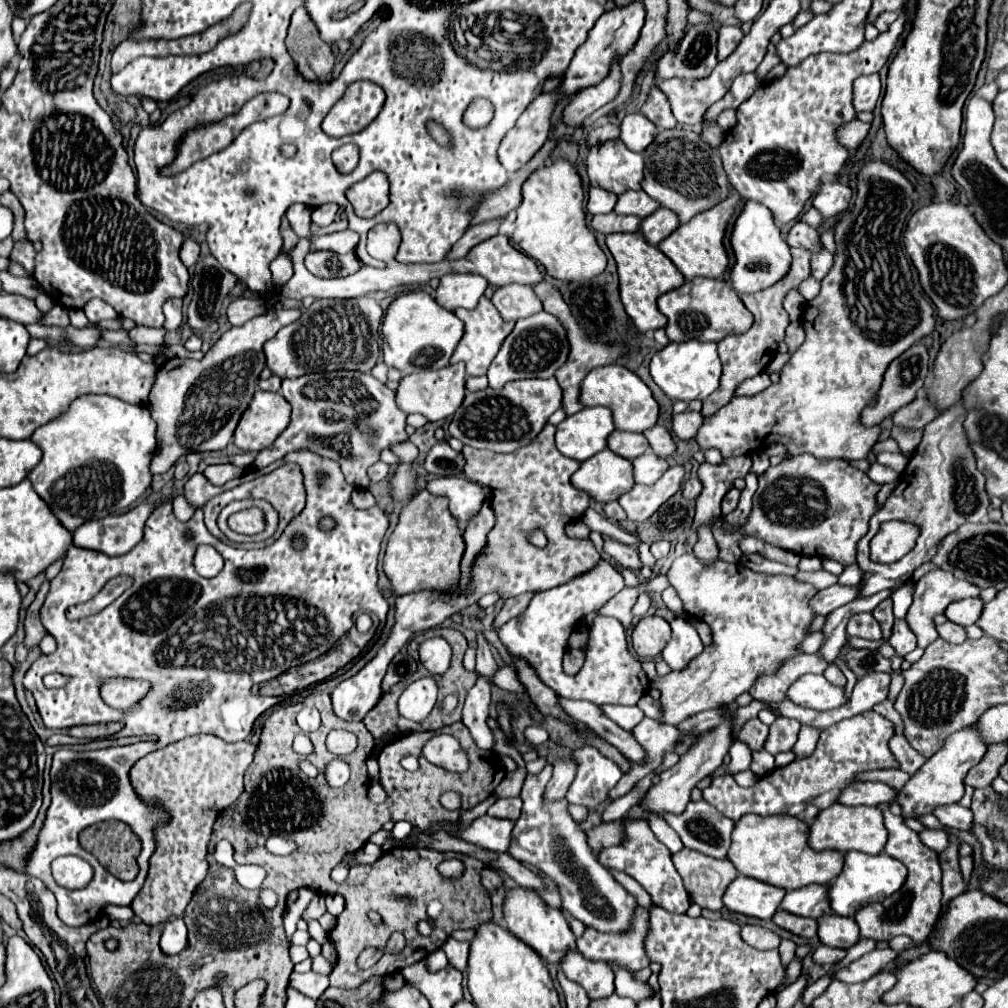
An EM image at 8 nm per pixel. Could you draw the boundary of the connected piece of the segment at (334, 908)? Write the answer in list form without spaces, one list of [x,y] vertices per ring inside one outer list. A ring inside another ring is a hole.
[[[340,895],[326,896],[325,904],[327,911],[333,916],[338,916],[344,909],[345,901]]]

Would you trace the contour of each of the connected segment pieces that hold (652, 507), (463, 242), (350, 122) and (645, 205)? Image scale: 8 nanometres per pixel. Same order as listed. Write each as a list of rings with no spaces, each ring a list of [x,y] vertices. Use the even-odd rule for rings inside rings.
[[[679,466],[679,468],[669,468],[661,476],[661,480],[651,486],[635,484],[633,490],[629,490],[625,496],[619,498],[619,504],[627,512],[627,518],[633,522],[645,522],[647,518],[651,518],[675,492],[679,492],[683,476],[685,470],[683,466]]]
[[[489,220],[489,222],[483,222],[483,224],[477,224],[477,226],[471,226],[467,228],[467,232],[463,234],[463,238],[455,244],[455,248],[451,248],[451,252],[447,254],[447,260],[459,260],[463,258],[473,246],[477,246],[479,242],[495,236],[499,232],[499,224],[503,220]]]
[[[357,80],[329,110],[321,128],[331,138],[361,132],[369,122],[375,120],[375,116],[383,108],[383,102],[385,92],[381,86],[369,80]]]
[[[629,190],[619,196],[615,212],[617,214],[635,214],[639,218],[645,218],[645,216],[653,214],[657,208],[661,208],[661,204],[657,204],[657,200],[647,196],[643,190],[637,190],[637,192]]]

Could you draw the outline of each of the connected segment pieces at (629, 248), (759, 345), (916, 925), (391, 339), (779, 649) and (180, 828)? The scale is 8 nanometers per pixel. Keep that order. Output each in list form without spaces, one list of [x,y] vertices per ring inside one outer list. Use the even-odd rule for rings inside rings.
[[[641,232],[631,234],[609,234],[607,236],[607,248],[611,250],[617,272],[619,272],[619,288],[621,288],[621,302],[625,306],[625,312],[633,320],[633,324],[641,330],[657,330],[665,326],[665,316],[657,308],[657,298],[669,290],[679,288],[685,278],[675,268],[675,264],[657,248],[651,246]]]
[[[791,248],[791,254],[793,254],[791,270],[789,270],[789,274],[781,282],[777,282],[775,286],[771,286],[767,290],[755,292],[755,294],[743,294],[741,296],[741,300],[747,306],[747,310],[755,316],[755,322],[753,322],[753,326],[751,326],[749,332],[735,334],[735,336],[727,336],[727,338],[723,338],[719,342],[719,358],[723,362],[723,376],[721,376],[719,388],[711,396],[707,396],[703,400],[703,410],[701,410],[703,416],[711,416],[719,408],[723,408],[725,404],[729,404],[729,400],[735,396],[737,386],[743,380],[753,378],[753,376],[757,376],[757,374],[763,372],[767,368],[767,364],[771,362],[771,358],[775,356],[777,346],[783,340],[785,328],[789,324],[789,316],[783,310],[783,300],[785,300],[785,296],[787,296],[789,290],[797,288],[811,274],[811,270],[809,270],[811,252],[807,252],[805,248]]]
[[[879,804],[883,816],[885,816],[885,828],[889,830],[889,840],[885,844],[885,852],[897,860],[901,860],[907,870],[907,882],[905,886],[895,892],[893,896],[887,898],[885,904],[869,904],[867,908],[861,908],[855,914],[855,922],[861,928],[861,938],[873,938],[873,940],[891,940],[893,936],[905,934],[911,940],[925,940],[933,926],[937,924],[937,918],[941,914],[941,866],[939,866],[939,856],[927,848],[921,840],[919,834],[913,832],[911,828],[905,826],[901,816],[893,816],[887,810],[889,804]]]
[[[427,292],[401,294],[385,312],[383,318],[383,362],[397,368],[403,376],[413,372],[441,370],[463,336],[463,322],[449,310],[441,308]]]
[[[693,554],[679,556],[669,572],[669,582],[677,590],[677,596],[683,600],[685,610],[707,622],[713,632],[713,642],[705,646],[705,650],[687,664],[687,668],[679,672],[669,672],[667,676],[657,676],[653,662],[643,662],[643,668],[649,674],[651,686],[661,692],[661,718],[663,724],[681,724],[683,720],[695,716],[703,710],[721,708],[733,704],[735,698],[747,692],[761,674],[773,674],[779,668],[779,662],[791,658],[797,652],[797,644],[807,636],[807,626],[815,618],[815,612],[809,608],[809,600],[817,592],[811,584],[797,582],[793,576],[769,576],[769,574],[755,574],[743,564],[729,564],[723,560],[715,560],[711,566],[703,566]]]
[[[197,734],[163,750],[155,750],[139,758],[129,776],[137,796],[153,806],[163,806],[171,820],[155,828],[155,852],[149,862],[149,874],[141,892],[131,902],[131,908],[145,924],[159,924],[171,916],[183,916],[195,888],[207,876],[207,844],[213,822],[219,812],[243,792],[243,774],[253,760],[255,744],[235,742],[227,744],[211,734]]]

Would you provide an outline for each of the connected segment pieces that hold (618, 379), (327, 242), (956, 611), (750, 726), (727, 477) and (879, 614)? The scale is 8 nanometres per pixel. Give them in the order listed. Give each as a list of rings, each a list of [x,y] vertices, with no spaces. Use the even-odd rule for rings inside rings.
[[[611,364],[595,368],[587,374],[581,388],[581,402],[583,406],[607,406],[613,410],[615,428],[627,430],[627,432],[645,432],[647,428],[653,428],[659,416],[659,406],[649,390],[649,386],[629,368]]]
[[[343,230],[343,232],[335,232],[335,234],[327,234],[327,236],[313,236],[311,232],[309,234],[303,234],[298,236],[299,238],[308,238],[310,242],[313,242],[315,250],[331,250],[331,252],[337,252],[337,254],[347,254],[347,252],[353,252],[357,242],[359,242],[359,236],[351,230]]]
[[[965,598],[965,600],[951,602],[943,614],[947,616],[947,620],[951,620],[959,626],[969,626],[979,620],[981,610],[983,610],[983,602],[979,598]]]
[[[751,718],[745,722],[743,730],[739,732],[739,740],[747,742],[751,750],[763,750],[763,742],[769,734],[769,726],[765,726],[759,718]]]
[[[749,456],[727,458],[721,466],[713,466],[709,462],[701,464],[699,480],[703,484],[703,492],[697,496],[697,514],[691,530],[697,532],[701,526],[709,526],[715,518],[721,516],[721,500],[733,488],[733,480],[745,478],[751,470]]]
[[[891,598],[883,600],[883,604],[879,604],[879,608],[873,610],[873,616],[875,620],[881,624],[881,630],[883,630],[883,638],[887,640],[891,636],[891,628],[893,628],[893,602]]]

